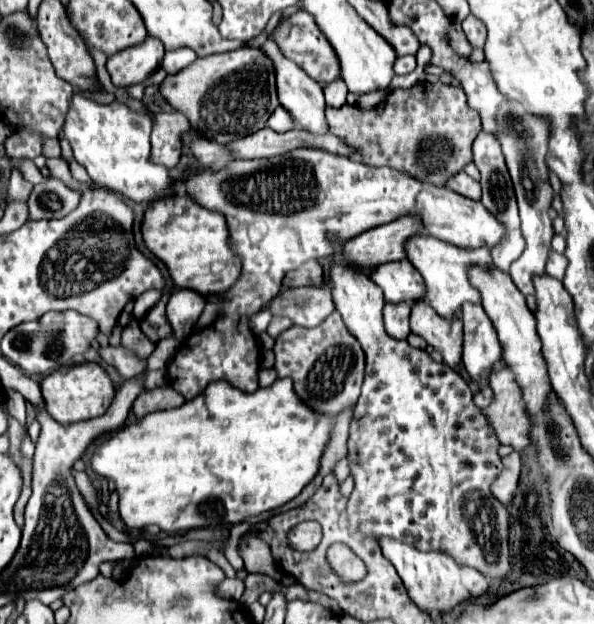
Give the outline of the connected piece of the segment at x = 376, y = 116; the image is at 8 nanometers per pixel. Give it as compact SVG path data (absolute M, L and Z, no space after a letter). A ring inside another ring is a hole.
M415 84L409 90L395 90L387 96L387 104L383 112L377 110L359 110L357 106L341 106L341 108L329 108L325 110L327 122L329 122L329 132L345 138L345 142L353 148L359 150L361 160L369 166L391 166L393 170L399 172L407 172L417 180L423 182L431 182L437 186L443 186L451 176L455 176L457 172L463 170L463 166L467 162L473 160L473 152L471 152L471 144L477 138L477 134L481 132L481 118L477 114L477 110L473 110L467 104L465 92L461 88L443 88L439 90L439 96L431 96L427 92L427 88L423 84ZM429 138L439 138L445 146L449 146L447 154L431 154L435 146L439 144L431 144L429 146L429 154L423 154L423 142Z

